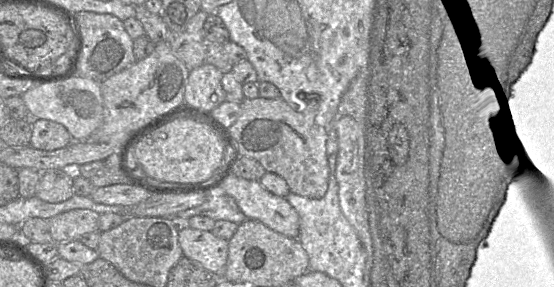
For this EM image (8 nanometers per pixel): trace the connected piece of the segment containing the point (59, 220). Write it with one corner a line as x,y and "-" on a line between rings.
74,209
48,220
48,228
55,243
80,240
87,233
98,231
100,214
89,209

